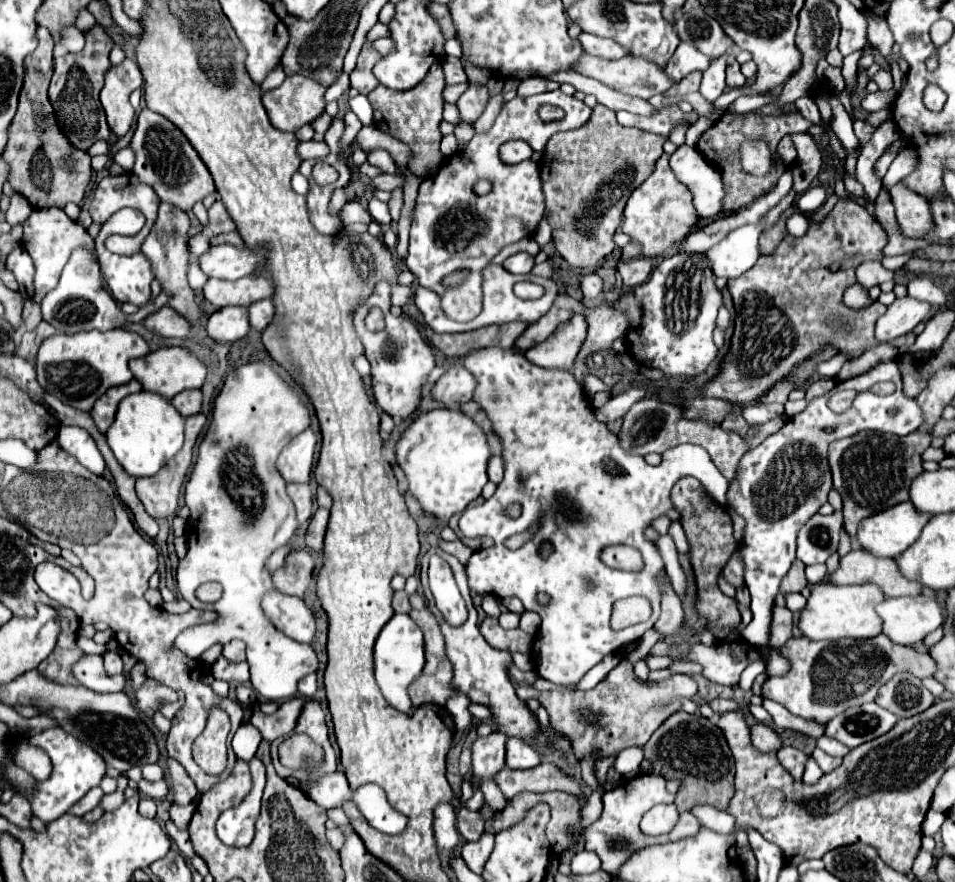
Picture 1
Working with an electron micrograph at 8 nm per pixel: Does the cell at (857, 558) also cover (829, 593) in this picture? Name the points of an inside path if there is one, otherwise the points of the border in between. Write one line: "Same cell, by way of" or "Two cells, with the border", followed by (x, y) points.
Two cells, with the border (827, 580), (829, 582), (835, 583), (836, 585), (861, 585), (864, 583), (875, 583), (875, 586), (880, 586), (882, 588), (883, 594), (887, 598)

